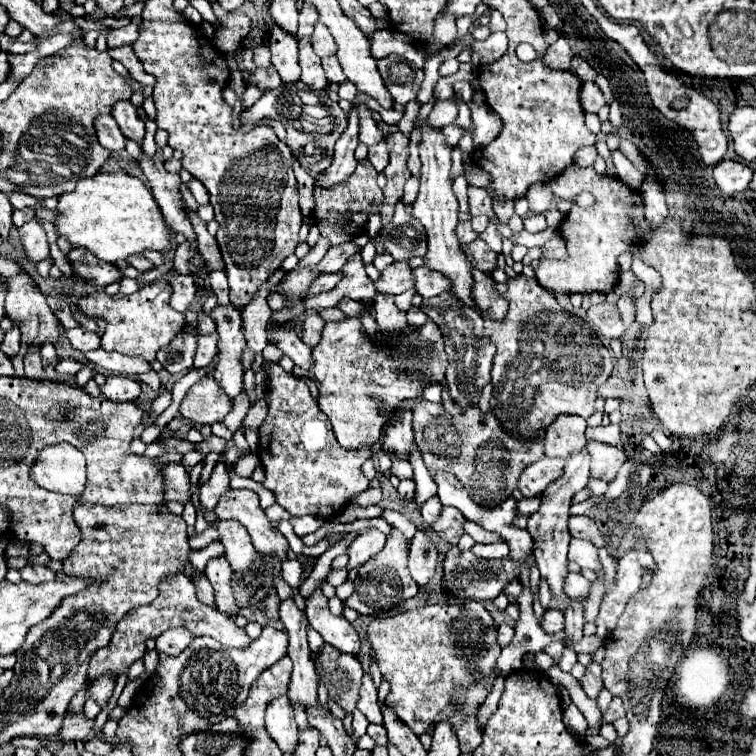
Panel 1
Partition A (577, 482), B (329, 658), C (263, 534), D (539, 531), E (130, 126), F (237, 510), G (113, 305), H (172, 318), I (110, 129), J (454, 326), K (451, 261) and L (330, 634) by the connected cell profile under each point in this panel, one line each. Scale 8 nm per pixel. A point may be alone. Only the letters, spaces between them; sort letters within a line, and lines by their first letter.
A D
B
C F
E
G H
I
J
K
L

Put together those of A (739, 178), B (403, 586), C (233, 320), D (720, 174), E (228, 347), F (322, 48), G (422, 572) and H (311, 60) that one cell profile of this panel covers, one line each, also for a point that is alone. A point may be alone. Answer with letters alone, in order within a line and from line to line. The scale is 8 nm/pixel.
A D
B
C E
F
G
H

